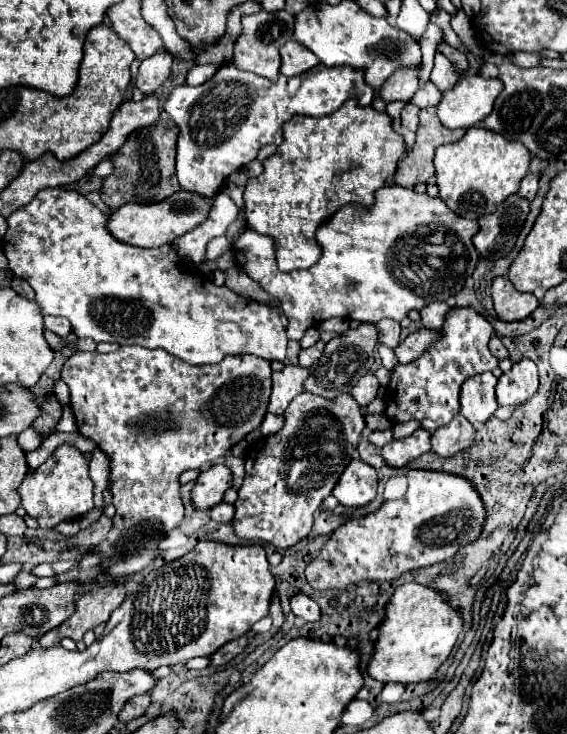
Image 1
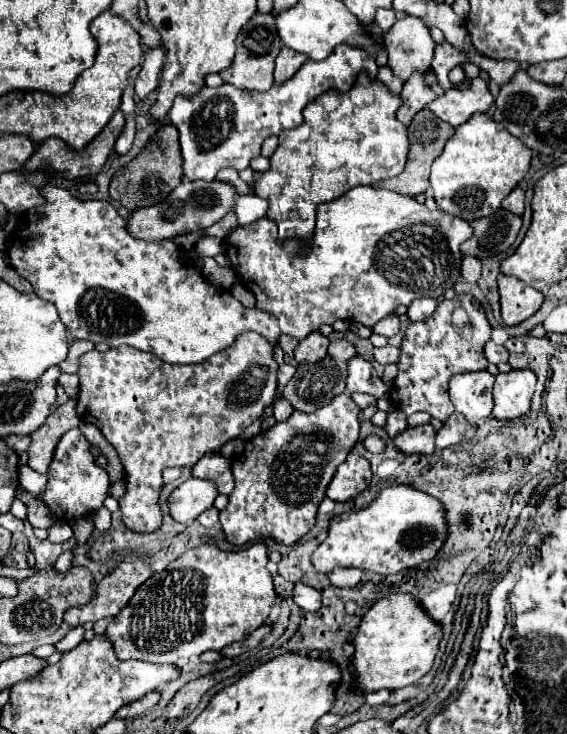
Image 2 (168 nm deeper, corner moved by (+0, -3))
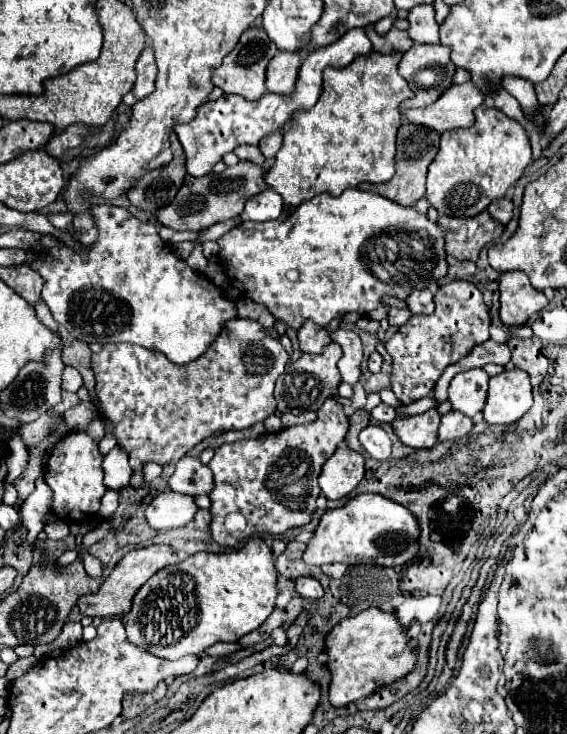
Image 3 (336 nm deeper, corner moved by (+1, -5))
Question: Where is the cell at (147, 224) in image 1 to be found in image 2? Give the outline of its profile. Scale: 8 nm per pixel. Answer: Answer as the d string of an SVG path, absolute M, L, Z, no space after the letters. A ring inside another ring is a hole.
M183 182L175 188L169 196L169 204L157 204L151 208L139 208L127 218L127 230L131 230L131 236L137 236L137 240L173 240L179 234L195 232L201 228L207 228L215 222L219 222L233 206L235 206L237 194L235 190L225 182Z

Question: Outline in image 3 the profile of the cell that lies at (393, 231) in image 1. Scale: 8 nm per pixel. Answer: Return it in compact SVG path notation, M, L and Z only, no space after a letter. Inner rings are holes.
M346 188L340 196L318 194L316 198L298 204L294 210L284 210L282 216L280 216L278 226L276 226L276 220L270 220L270 222L240 222L238 226L228 230L218 240L218 246L220 246L218 260L220 260L222 268L224 268L224 274L228 270L228 280L232 282L232 286L238 288L240 292L244 292L246 298L264 304L274 314L276 320L284 320L294 330L298 330L306 318L312 318L318 326L328 326L328 322L332 318L336 318L340 312L358 312L360 316L366 316L374 308L380 308L380 298L382 296L392 294L392 296L398 296L400 300L406 300L412 290L428 288L430 284L438 284L438 280L444 278L446 272L448 272L444 236L442 236L442 228L438 224L432 224L428 220L428 216L420 214L414 206L400 206L396 202L390 202L384 196L378 196L378 194L372 194L372 192L362 192L358 188Z

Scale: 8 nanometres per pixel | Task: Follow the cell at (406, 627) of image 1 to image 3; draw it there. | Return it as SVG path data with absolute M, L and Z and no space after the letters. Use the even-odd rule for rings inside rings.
M366 608L358 616L342 618L326 634L324 652L328 654L326 668L332 674L328 700L334 708L364 700L376 690L376 686L384 686L406 676L416 664L416 654L408 644L404 628L392 612L382 612L380 608Z

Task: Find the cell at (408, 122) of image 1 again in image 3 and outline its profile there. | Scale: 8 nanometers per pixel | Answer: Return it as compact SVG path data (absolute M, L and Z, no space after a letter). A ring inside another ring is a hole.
M414 44L400 60L400 74L408 80L414 98L402 104L402 110L432 104L446 88L452 86L456 72L450 50L442 44Z

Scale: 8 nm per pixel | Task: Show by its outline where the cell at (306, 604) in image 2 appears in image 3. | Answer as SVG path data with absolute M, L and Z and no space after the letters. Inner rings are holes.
M300 576L296 580L296 590L306 600L318 600L318 598L324 596L324 590L322 590L320 582L316 578L312 578L312 576Z

